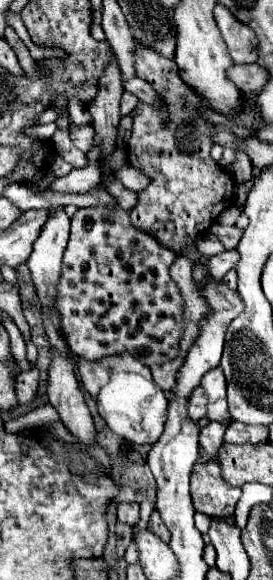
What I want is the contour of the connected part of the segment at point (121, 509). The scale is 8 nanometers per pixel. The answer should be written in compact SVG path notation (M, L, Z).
M121 502L117 504L117 518L135 526L139 522L139 504L137 502Z

